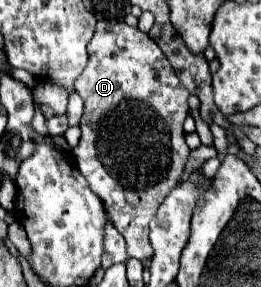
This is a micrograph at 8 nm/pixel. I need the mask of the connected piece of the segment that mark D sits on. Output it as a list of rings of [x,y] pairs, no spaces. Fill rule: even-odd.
[[[100,20],[96,32],[88,44],[88,68],[84,68],[80,80],[76,80],[76,92],[68,100],[68,124],[82,128],[80,144],[72,150],[80,174],[90,184],[90,190],[102,200],[108,220],[124,236],[128,246],[128,256],[138,260],[148,260],[152,256],[152,246],[148,240],[150,222],[156,216],[160,204],[168,192],[180,182],[190,148],[184,142],[182,122],[188,116],[188,96],[190,92],[178,80],[174,68],[170,66],[158,44],[138,28],[126,22],[110,24]]]

